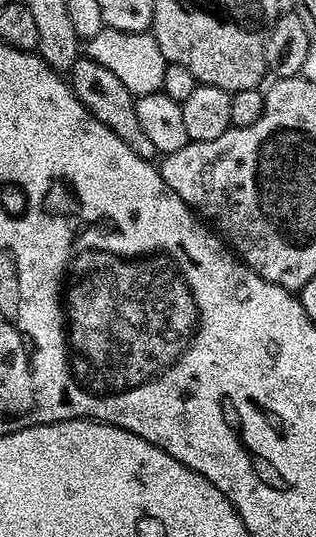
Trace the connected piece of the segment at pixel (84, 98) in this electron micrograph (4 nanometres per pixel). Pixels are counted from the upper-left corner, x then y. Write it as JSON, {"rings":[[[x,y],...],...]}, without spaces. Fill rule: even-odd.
{"rings":[[[83,55],[73,63],[69,77],[71,90],[75,92],[79,102],[98,121],[105,123],[105,127],[109,127],[109,131],[113,131],[113,135],[117,135],[117,139],[125,143],[125,147],[129,147],[139,157],[151,159],[156,156],[153,139],[149,139],[149,135],[145,135],[141,127],[141,119],[135,106],[135,94],[129,91],[129,87],[125,87],[125,83],[121,83],[121,79],[117,79],[117,75],[113,75],[113,71],[108,71],[107,68],[101,67],[101,63]]]}

